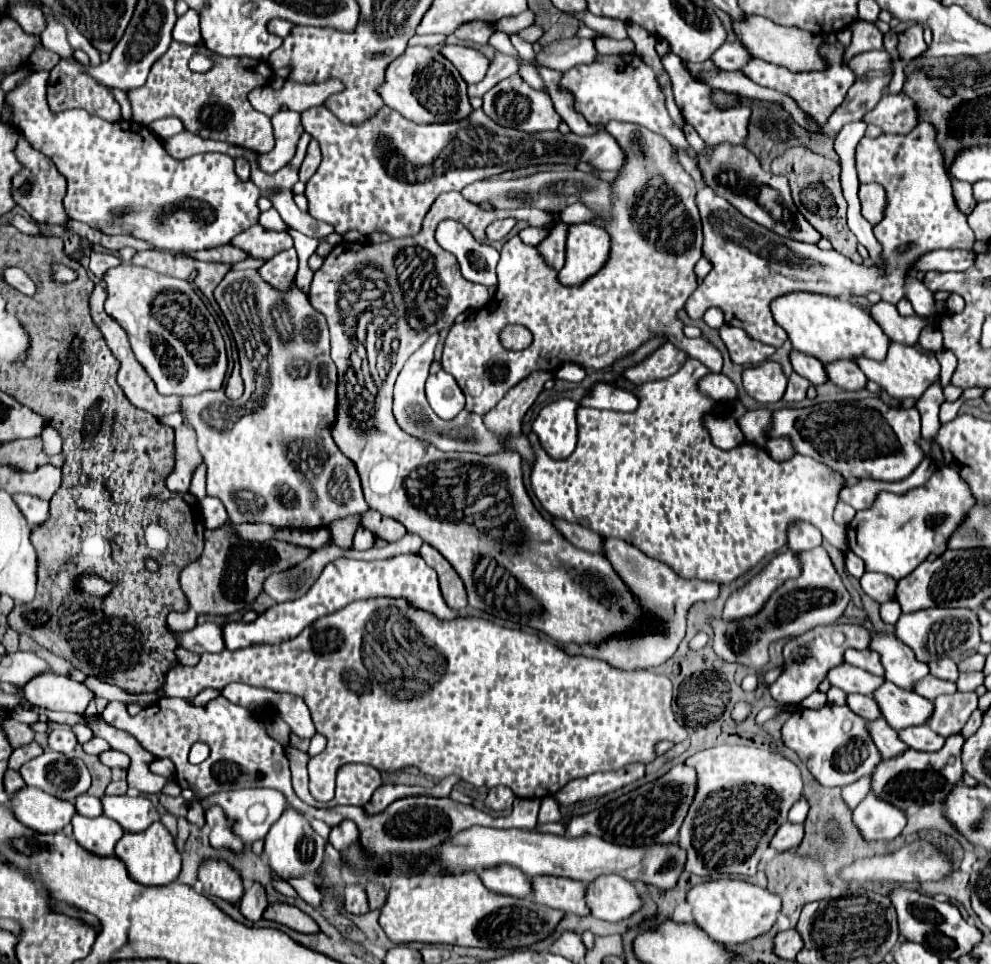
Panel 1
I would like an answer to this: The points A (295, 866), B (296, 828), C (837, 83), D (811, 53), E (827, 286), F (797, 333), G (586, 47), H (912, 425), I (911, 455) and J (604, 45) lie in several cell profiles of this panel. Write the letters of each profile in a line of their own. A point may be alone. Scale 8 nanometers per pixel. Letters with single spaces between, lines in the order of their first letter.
A B
C
D
E
F
G
H I
J

